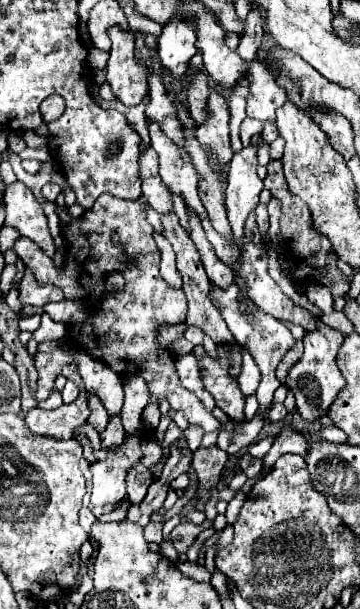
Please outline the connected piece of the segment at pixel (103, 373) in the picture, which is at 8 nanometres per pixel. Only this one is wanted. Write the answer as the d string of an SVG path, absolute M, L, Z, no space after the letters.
M83 350L75 352L75 362L83 382L87 382L87 392L93 392L105 406L109 416L119 416L123 406L123 382L109 366L91 358Z

